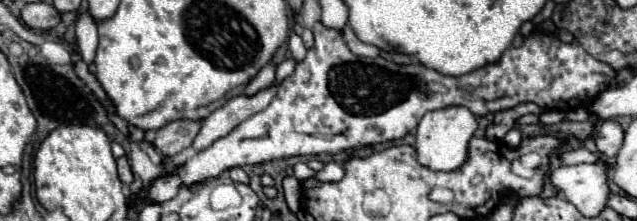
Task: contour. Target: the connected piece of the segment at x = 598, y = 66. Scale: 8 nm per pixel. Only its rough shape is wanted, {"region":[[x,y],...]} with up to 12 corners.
{"region":[[531,35],[459,77],[315,45],[265,111],[157,177],[165,203],[233,167],[401,139],[427,111],[571,111],[617,75]]}

